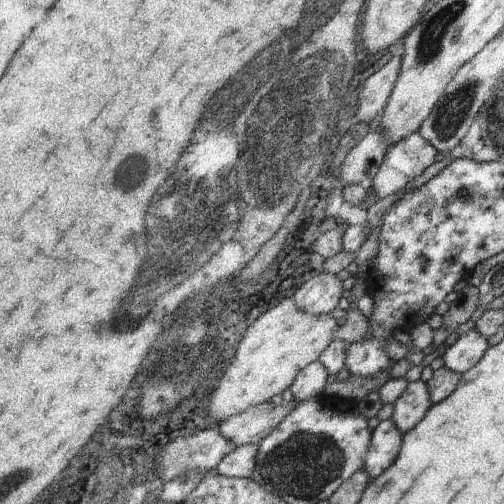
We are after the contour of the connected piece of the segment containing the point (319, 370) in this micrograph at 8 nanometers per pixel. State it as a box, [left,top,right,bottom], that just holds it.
[290,361,329,401]

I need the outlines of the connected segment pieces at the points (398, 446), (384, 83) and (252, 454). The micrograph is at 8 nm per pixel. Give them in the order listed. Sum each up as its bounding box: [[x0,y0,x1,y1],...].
[[366,418,403,479],[357,55,403,124],[215,444,258,478]]

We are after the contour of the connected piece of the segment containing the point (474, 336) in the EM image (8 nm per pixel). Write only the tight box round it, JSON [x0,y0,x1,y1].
[443,327,489,375]

